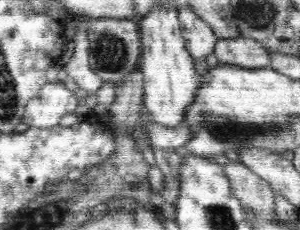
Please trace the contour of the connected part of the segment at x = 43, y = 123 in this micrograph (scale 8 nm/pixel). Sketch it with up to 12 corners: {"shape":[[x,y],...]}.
{"shape":[[61,82],[46,84],[30,99],[22,122],[58,125],[78,98]]}

